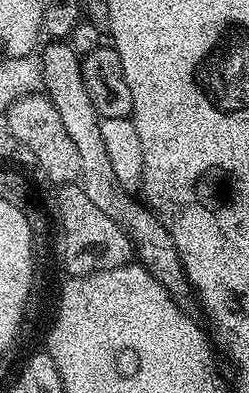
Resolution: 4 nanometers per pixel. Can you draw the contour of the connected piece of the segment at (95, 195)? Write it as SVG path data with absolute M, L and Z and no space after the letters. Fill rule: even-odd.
M49 42L45 48L45 53L39 56L41 65L41 82L44 95L48 96L55 110L59 110L59 118L63 121L63 130L67 130L71 142L75 142L75 147L79 150L79 162L81 163L81 174L79 183L81 189L111 218L118 222L118 225L128 234L129 240L133 243L133 251L136 259L171 294L175 306L183 310L183 314L197 318L202 315L201 301L197 298L191 282L187 278L185 268L179 258L179 250L167 234L167 226L159 222L159 218L153 209L146 206L140 199L136 200L128 192L126 185L118 180L117 175L111 170L111 158L107 158L107 146L103 142L101 133L102 118L97 115L95 106L92 105L91 95L84 85L83 70L81 69L82 57L77 55L68 42Z

